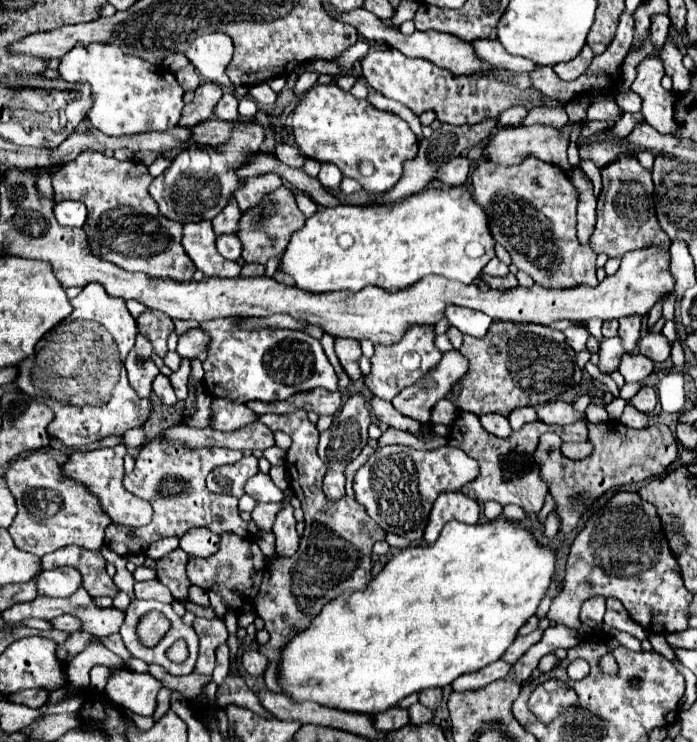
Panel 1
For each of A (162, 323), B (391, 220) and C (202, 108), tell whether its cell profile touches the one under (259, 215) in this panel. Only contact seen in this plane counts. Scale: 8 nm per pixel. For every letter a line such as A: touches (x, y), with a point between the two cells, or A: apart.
A: apart
B: touches (291, 235)
C: apart

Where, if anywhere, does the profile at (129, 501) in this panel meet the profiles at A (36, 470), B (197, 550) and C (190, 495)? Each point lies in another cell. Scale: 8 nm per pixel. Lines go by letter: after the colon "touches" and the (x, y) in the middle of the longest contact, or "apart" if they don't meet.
A: touches (88, 491)
B: apart
C: touches (139, 498)

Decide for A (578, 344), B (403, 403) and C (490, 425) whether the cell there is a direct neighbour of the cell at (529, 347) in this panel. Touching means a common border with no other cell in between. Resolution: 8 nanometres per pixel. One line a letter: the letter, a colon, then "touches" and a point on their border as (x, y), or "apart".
A: touches (567, 343)
B: touches (467, 360)
C: touches (493, 412)

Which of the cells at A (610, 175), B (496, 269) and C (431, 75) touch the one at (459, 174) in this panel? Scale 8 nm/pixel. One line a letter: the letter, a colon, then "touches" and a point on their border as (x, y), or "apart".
A: apart
B: apart
C: apart

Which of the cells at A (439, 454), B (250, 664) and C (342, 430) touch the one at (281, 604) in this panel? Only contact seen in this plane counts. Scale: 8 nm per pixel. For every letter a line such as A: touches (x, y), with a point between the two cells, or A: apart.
A: touches (359, 503)
B: touches (265, 658)
C: touches (357, 455)

